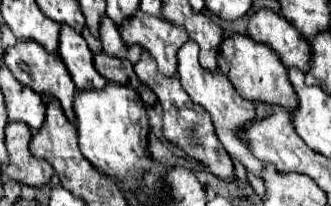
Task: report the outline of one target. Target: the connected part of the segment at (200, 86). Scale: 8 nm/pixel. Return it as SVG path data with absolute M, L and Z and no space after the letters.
M189 39L189 41L179 49L179 53L177 53L177 61L179 61L177 73L179 73L181 87L187 91L187 95L189 95L197 105L201 105L205 111L209 111L209 115L211 115L211 119L213 119L213 125L215 125L215 129L217 129L217 137L219 137L221 145L227 149L227 153L229 153L231 157L235 157L237 161L241 161L247 171L259 175L261 169L263 169L263 163L257 161L257 159L253 157L253 153L249 153L247 145L245 145L243 141L239 141L237 135L235 135L235 131L237 131L241 125L245 125L249 119L255 117L255 105L253 105L249 99L245 99L245 97L233 87L233 83L229 81L229 77L227 77L221 69L217 69L217 71L203 69L203 67L199 65L199 61L197 61L197 53L199 53L199 45L193 43L193 39Z

